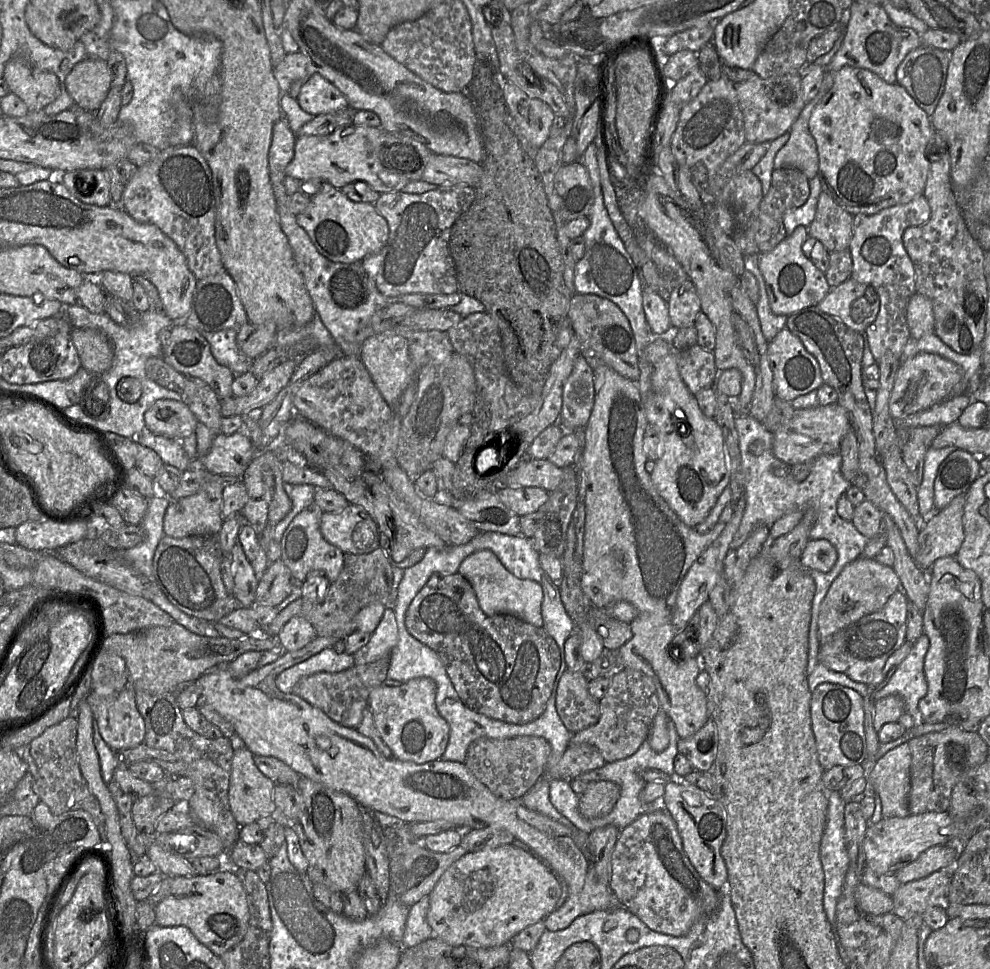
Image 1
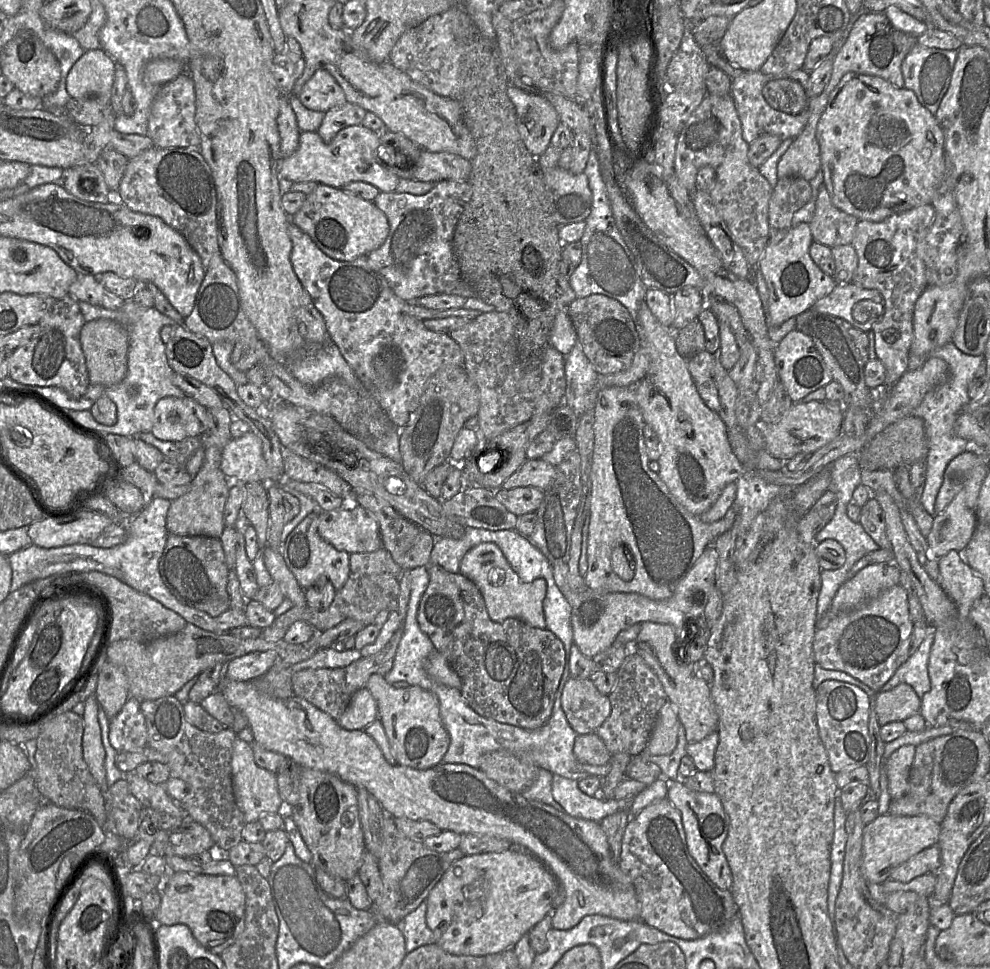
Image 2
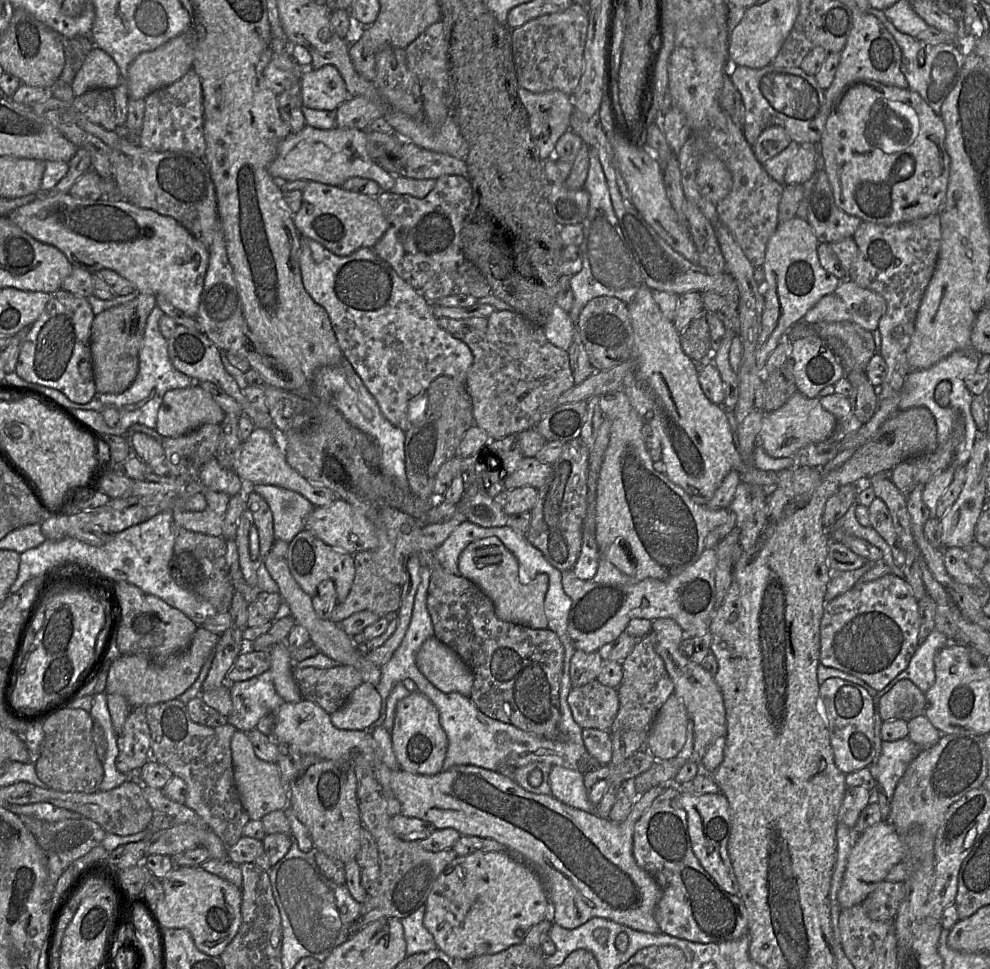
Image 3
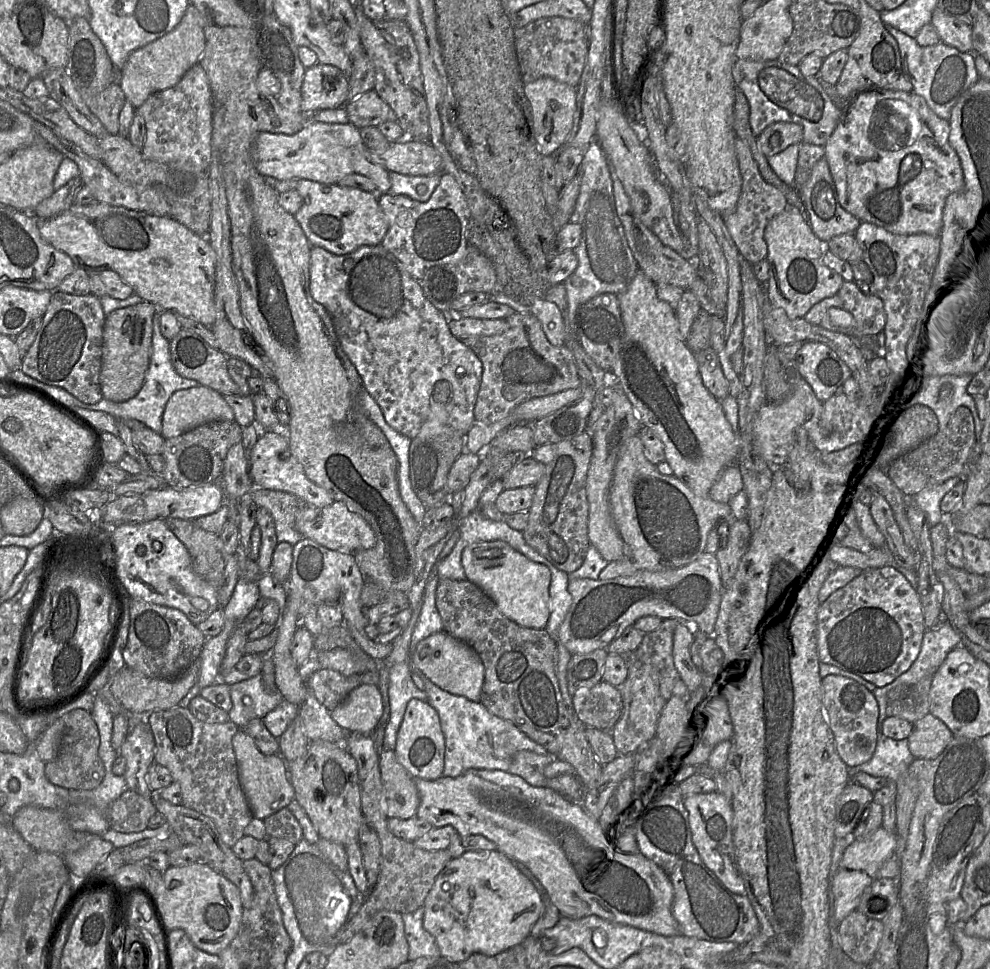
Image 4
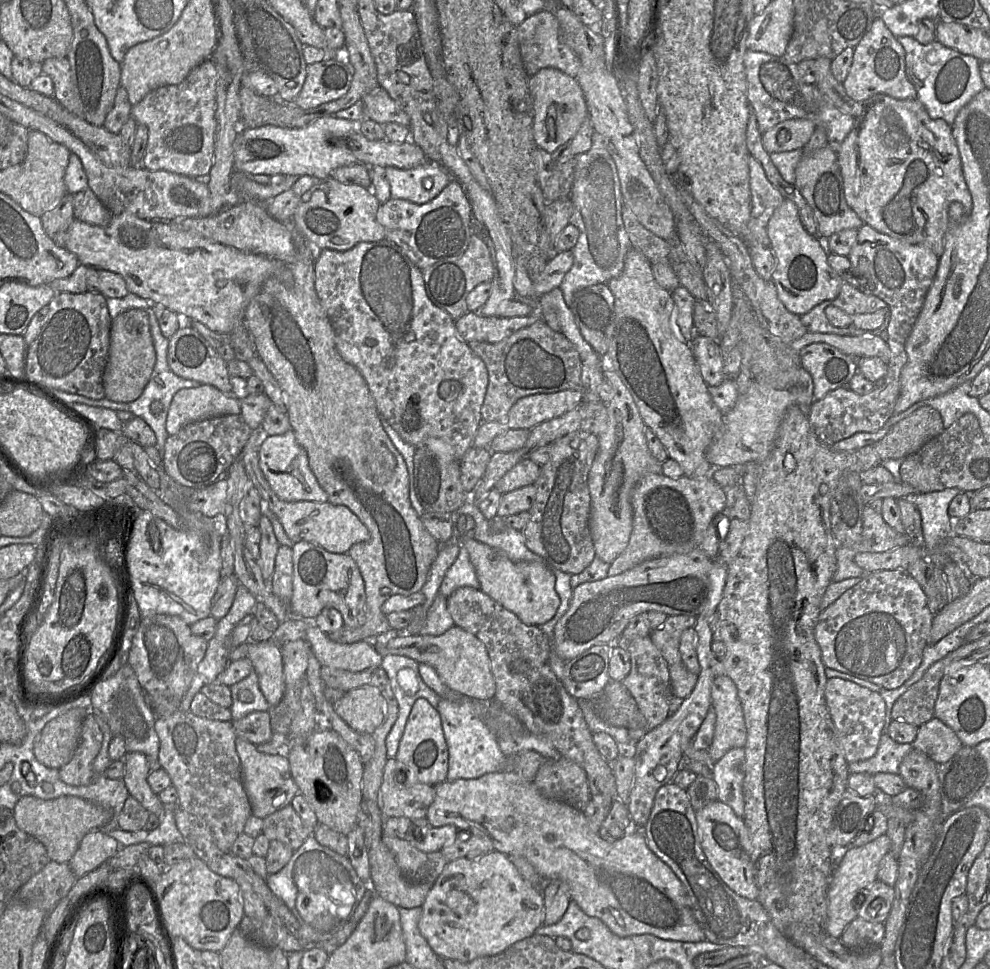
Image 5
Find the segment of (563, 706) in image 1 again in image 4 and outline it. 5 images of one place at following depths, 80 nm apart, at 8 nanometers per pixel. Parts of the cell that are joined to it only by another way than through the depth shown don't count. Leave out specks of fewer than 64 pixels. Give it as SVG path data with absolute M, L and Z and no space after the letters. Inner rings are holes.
M602 680L591 688L576 691L572 704L586 727L610 732L622 713L622 694L619 687Z

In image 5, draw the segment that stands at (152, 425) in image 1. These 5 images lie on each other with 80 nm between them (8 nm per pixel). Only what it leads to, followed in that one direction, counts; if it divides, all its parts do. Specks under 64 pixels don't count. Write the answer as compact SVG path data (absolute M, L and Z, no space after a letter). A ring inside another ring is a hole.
M202 384L198 388L184 388L173 397L166 419L166 431L172 436L183 426L195 421L223 415L240 415L239 400L232 394L226 394L212 385Z

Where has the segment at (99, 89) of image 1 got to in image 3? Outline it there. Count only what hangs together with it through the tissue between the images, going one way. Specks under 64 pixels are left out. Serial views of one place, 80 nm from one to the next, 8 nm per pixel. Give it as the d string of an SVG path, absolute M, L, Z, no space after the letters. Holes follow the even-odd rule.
M94 47L75 72L71 87L75 97L92 89L113 90L122 81L117 64L106 52Z

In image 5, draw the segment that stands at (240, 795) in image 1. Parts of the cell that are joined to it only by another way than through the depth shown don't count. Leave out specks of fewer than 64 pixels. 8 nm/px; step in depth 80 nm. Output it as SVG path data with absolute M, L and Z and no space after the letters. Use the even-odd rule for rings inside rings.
M241 737L236 738L235 746L240 758L242 782L252 808L252 815L265 819L289 806L292 799L299 793L299 788L292 777L288 757L259 752L257 745Z

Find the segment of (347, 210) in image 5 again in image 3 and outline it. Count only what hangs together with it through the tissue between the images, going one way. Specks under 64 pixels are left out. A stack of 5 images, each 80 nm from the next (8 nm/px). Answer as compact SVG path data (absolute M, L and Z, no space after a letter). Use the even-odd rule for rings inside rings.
M313 181L308 182L302 194L301 208L293 215L295 227L302 236L318 242L337 256L348 256L364 247L373 248L388 229L387 219L375 197Z

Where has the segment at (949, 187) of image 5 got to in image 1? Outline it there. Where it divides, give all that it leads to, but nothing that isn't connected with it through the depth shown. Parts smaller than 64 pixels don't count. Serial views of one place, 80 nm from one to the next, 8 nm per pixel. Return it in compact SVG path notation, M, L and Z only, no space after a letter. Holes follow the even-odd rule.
M841 68L833 73L832 86L814 107L809 130L817 146L822 191L852 215L876 214L924 194L930 171L926 148L935 129L928 114L899 83L887 83L864 68Z

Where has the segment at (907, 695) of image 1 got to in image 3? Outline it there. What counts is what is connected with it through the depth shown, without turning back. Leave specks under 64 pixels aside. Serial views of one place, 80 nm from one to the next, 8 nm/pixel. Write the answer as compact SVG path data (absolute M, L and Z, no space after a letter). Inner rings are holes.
M934 629L918 647L912 656L908 667L899 673L884 689L874 697L875 708L879 711L879 699L897 682L908 679L922 692L927 692L935 682L935 657L938 652L950 644L947 637Z

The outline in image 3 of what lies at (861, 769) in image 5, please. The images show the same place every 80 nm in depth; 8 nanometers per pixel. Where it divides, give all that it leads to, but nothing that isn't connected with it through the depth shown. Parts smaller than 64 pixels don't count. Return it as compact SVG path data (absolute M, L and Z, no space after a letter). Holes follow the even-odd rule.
M909 737L895 741L882 740L879 758L868 768L888 801L892 800L899 780L920 750Z

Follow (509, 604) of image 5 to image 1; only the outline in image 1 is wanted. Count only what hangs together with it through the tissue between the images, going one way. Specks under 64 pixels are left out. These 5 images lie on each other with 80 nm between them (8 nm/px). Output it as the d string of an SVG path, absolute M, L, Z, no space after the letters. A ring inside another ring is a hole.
M482 549L469 555L460 564L458 573L472 585L479 606L486 615L510 614L536 627L543 626L542 586L535 581L515 577L491 550Z

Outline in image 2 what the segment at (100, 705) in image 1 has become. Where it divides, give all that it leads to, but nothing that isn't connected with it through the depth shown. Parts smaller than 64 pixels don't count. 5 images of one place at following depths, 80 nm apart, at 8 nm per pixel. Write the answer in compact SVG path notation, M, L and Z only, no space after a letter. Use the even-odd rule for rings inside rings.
M129 697L120 712L109 720L109 741L117 752L139 752L147 747L147 728L140 702Z

